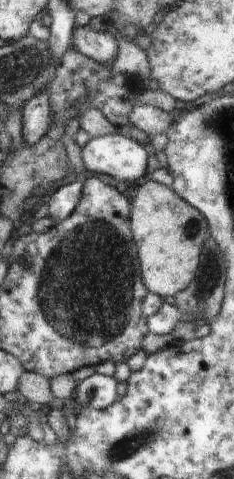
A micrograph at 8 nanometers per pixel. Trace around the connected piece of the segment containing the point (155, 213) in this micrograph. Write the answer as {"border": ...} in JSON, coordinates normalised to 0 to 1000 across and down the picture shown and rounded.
{"border":[[[645,374],[585,390],[581,411],[560,418],[556,472],[585,514],[603,574],[628,610],[731,628],[748,614],[786,605],[838,580],[863,514],[893,489],[885,459],[850,438],[761,409],[731,390]]]}

